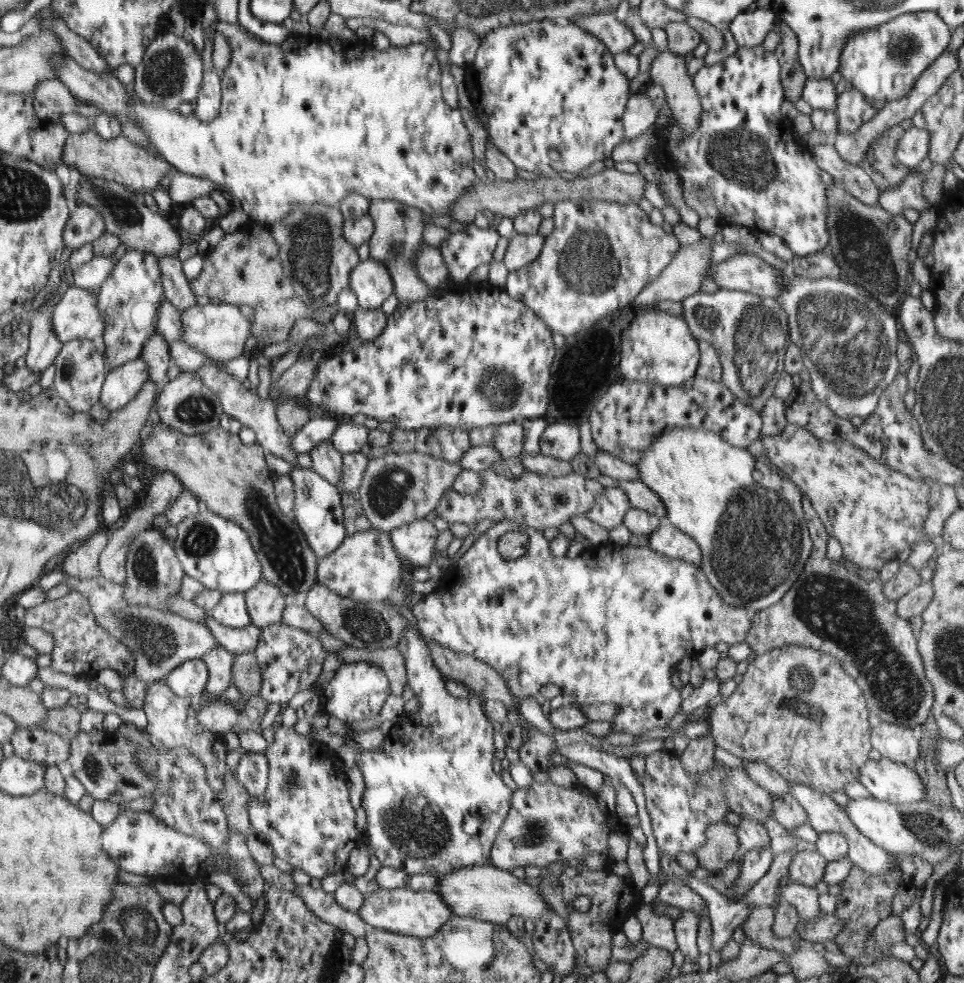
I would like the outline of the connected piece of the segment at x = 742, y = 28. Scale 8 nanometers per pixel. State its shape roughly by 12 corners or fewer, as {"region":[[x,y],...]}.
{"region":[[745,10],[729,29],[738,48],[762,45],[776,16]]}

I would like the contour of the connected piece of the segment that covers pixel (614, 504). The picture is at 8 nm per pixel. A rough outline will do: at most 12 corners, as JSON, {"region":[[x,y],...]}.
{"region":[[606,487],[587,512],[608,530],[622,526],[631,509],[620,487]]}

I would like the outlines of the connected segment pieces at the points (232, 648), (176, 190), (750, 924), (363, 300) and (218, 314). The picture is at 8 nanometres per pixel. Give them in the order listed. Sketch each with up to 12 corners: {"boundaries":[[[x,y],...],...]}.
{"boundaries":[[[216,622],[204,624],[219,644],[233,654],[254,652],[261,628],[252,624],[241,629]],[[170,174],[172,204],[188,205],[219,186],[207,178]],[[756,907],[740,924],[765,949],[792,954],[796,936],[773,933],[774,907]],[[362,260],[349,286],[362,310],[381,309],[394,292],[385,264]],[[223,302],[182,311],[183,341],[212,360],[244,352],[251,321]]]}

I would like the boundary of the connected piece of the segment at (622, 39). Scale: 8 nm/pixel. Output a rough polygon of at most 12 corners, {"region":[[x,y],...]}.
{"region":[[614,11],[582,15],[573,23],[598,37],[612,56],[638,41]]}

